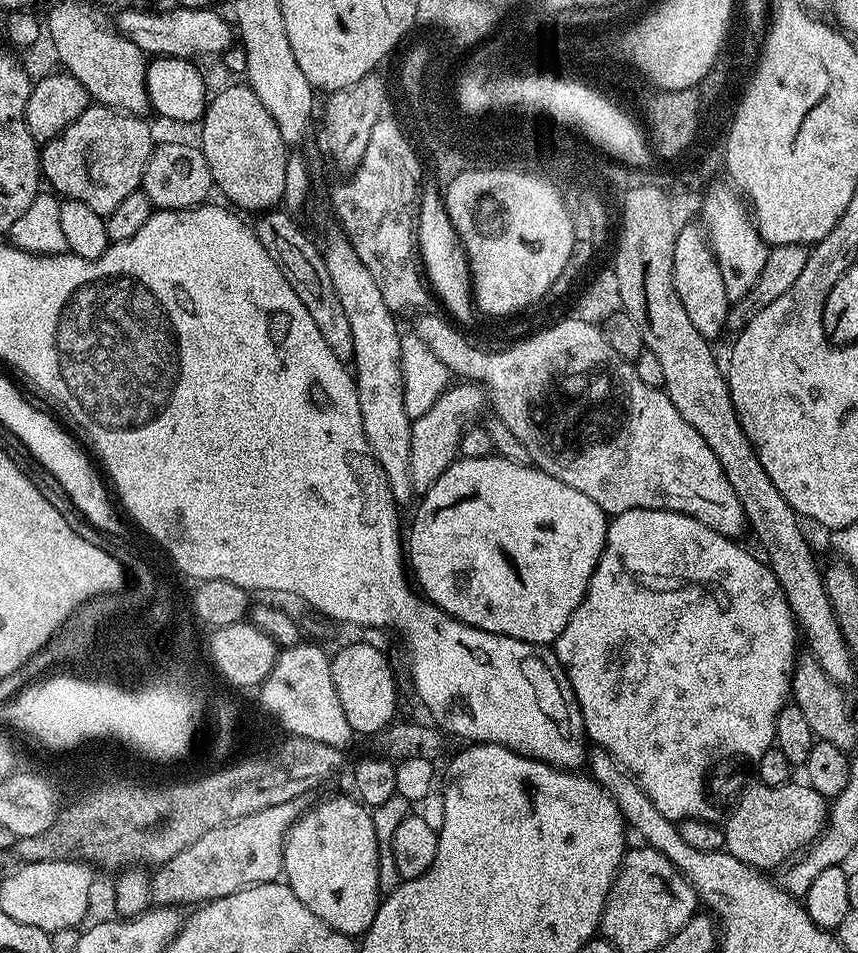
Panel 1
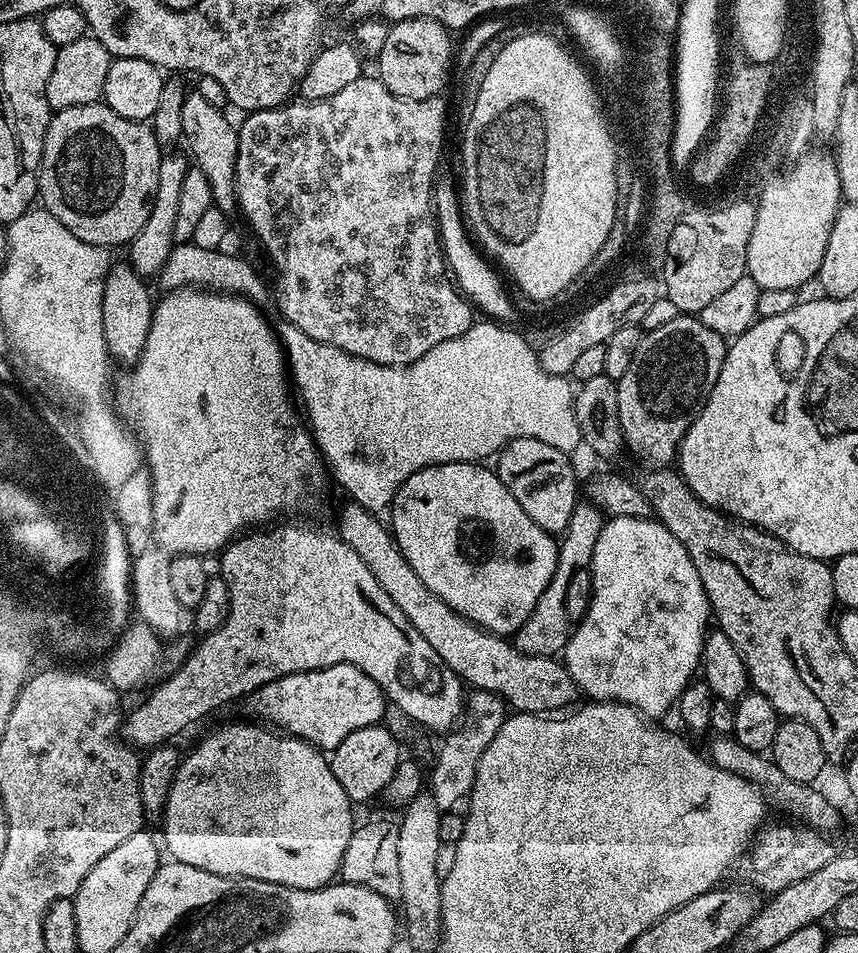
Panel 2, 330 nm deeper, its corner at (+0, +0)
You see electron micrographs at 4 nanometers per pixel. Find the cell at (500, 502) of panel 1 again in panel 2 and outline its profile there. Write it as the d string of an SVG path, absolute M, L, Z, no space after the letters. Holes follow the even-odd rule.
M480 462L435 464L410 474L410 478L406 478L406 482L402 482L402 486L396 491L396 497L392 499L390 531L392 537L396 540L396 544L402 550L406 562L410 562L414 574L418 574L418 578L422 578L424 585L434 594L438 594L438 598L442 598L442 602L446 602L446 606L453 608L458 615L469 620L471 624L476 624L487 632L493 632L496 636L508 638L530 618L535 603L542 597L542 592L546 590L547 584L555 572L558 540L553 533L542 530L542 526L538 526L538 522L534 522L534 518L530 518L530 514L526 514L526 510L522 510L522 506L518 506L518 498L514 498L514 494L510 494L510 490L506 490L506 486L497 478L491 467L484 467L488 466Z

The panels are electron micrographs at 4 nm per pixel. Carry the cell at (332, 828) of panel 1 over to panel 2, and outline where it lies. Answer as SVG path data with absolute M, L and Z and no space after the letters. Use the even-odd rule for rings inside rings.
M224 724L221 728L213 730L209 736L204 736L196 744L192 753L185 755L180 761L180 767L176 769L176 777L170 786L168 801L162 813L164 820L164 844L173 861L186 866L198 866L198 870L206 870L210 874L219 876L242 876L246 880L261 880L262 882L274 882L282 886L290 886L298 890L318 890L337 879L340 871L340 863L346 854L346 846L350 842L354 831L352 824L352 808L354 802L342 790L338 778L334 778L334 770L329 757L321 749L300 740L297 736L281 734L276 730L269 730L264 726L252 724Z

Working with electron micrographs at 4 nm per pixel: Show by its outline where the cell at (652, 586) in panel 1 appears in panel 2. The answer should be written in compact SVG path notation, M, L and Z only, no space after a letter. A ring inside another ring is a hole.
M614 516L605 523L602 534L598 534L598 543L594 545L594 554L590 565L592 572L592 601L584 612L584 617L575 625L574 631L568 639L562 651L562 663L564 669L574 678L577 689L584 692L589 701L613 700L616 704L629 704L637 712L648 718L660 718L668 711L673 711L674 705L679 701L682 690L692 683L700 668L700 655L704 649L704 638L710 631L708 616L713 615L712 605L708 603L708 595L704 589L702 578L694 566L692 556L686 554L686 546L666 530L666 526L656 518L634 518L633 516Z

